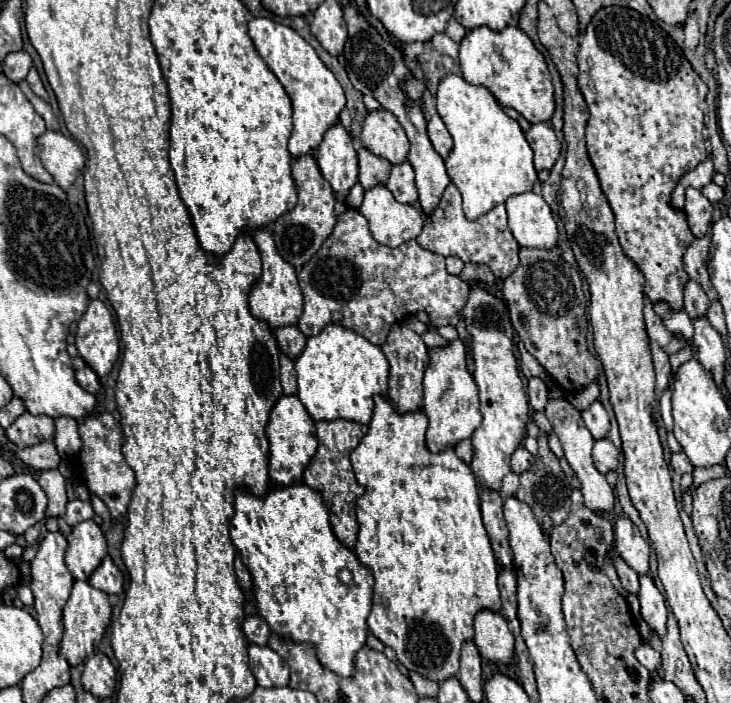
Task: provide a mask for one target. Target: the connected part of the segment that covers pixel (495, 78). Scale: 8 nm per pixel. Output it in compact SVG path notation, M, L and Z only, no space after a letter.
M483 26L467 32L459 44L459 66L465 82L487 88L501 106L515 108L531 124L551 118L555 102L547 64L529 36L519 28L509 26L503 32L493 32Z

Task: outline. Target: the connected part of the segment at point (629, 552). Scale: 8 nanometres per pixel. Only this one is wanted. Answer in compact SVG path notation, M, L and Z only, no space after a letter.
M617 518L615 522L615 552L627 562L631 570L635 570L639 576L649 574L649 544L641 538L635 524L631 524L627 518Z

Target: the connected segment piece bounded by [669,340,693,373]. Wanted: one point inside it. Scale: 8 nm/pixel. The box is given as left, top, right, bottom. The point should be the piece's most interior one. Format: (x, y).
(676, 359)

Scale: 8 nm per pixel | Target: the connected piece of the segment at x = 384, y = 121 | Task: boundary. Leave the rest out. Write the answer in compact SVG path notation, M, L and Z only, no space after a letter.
M387 110L367 114L361 142L369 152L389 160L391 164L405 162L409 154L409 142L405 132L397 118L393 118L393 114L389 114Z

